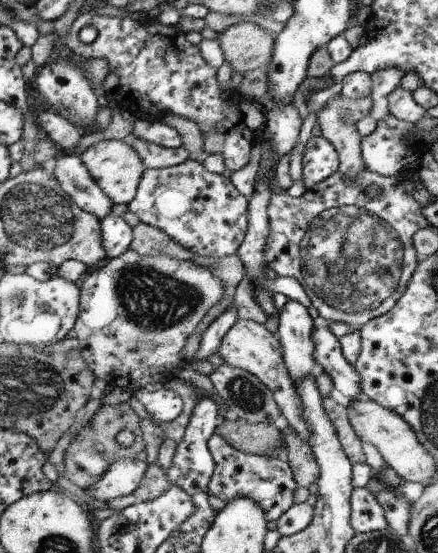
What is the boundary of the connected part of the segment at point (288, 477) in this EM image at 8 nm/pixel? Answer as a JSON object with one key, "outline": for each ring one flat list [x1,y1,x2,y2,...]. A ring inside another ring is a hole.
{"outline":[[217,432,207,442,212,459,214,474,211,474,209,500,215,512,221,512,235,498,251,498,263,512,269,522,275,522,294,504,295,491,298,488,293,480,291,468,284,457,273,459,260,455,246,454,233,448]]}

